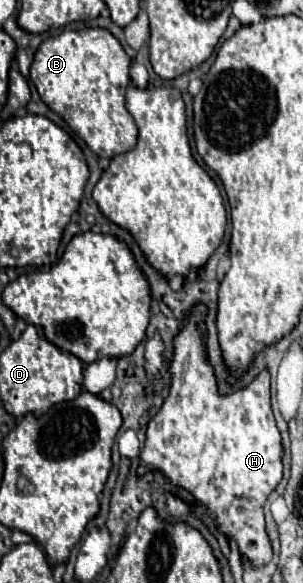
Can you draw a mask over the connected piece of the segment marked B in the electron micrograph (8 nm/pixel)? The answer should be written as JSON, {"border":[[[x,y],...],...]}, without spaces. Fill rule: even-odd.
{"border":[[[88,27],[88,29],[80,29],[80,31],[62,31],[56,37],[44,39],[32,61],[30,79],[36,85],[40,99],[52,111],[56,111],[68,123],[68,127],[80,139],[84,139],[86,145],[98,157],[112,159],[114,155],[130,151],[136,145],[136,137],[138,137],[138,127],[136,127],[132,115],[124,107],[124,95],[126,95],[126,87],[130,83],[128,71],[130,71],[130,57],[122,49],[120,41],[102,27]]]}

